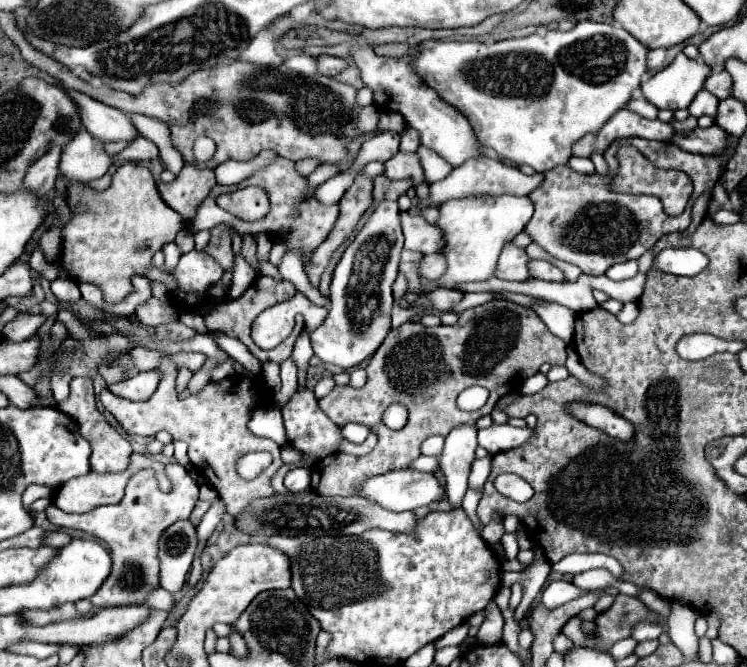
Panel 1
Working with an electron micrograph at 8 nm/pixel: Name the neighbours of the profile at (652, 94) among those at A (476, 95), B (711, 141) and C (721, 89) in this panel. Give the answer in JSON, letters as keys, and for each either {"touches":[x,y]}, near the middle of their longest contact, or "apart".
{"A":{"touches":[642,81]},"B":"apart","C":{"touches":[704,79]}}

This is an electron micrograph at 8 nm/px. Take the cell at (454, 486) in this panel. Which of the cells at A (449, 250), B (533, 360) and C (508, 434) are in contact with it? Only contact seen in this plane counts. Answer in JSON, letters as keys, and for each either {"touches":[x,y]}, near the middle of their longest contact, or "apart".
{"A":"apart","B":{"touches":[459,426]},"C":{"touches":[477,438]}}

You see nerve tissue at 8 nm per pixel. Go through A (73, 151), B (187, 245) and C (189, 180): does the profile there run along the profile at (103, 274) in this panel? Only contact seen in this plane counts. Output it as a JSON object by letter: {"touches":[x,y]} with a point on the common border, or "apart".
{"A":{"touches":[71,179]},"B":{"touches":[177,232]},"C":{"touches":[168,204]}}

